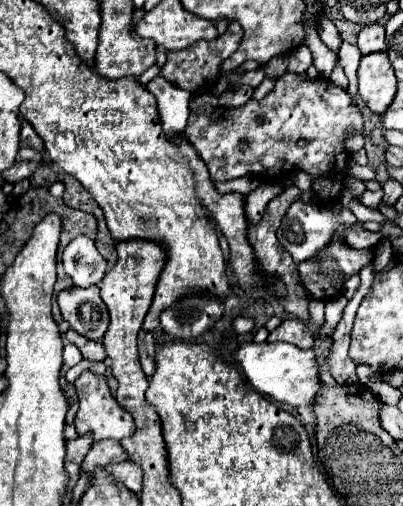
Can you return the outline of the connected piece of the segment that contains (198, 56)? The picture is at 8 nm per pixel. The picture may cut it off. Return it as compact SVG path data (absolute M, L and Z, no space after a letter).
M237 22L229 24L229 28L225 30L225 34L221 34L219 38L215 40L209 40L209 42L197 42L189 48L183 48L183 50L173 50L173 52L167 52L167 62L161 70L163 78L167 78L169 82L177 84L179 88L183 90L211 90L221 74L221 62L225 58L229 58L239 42L241 42L241 36L243 36L243 30Z

